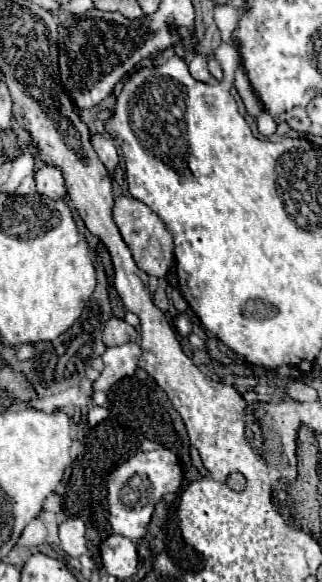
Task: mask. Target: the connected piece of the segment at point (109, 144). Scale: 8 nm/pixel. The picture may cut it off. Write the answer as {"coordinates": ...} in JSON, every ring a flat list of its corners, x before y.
{"coordinates":[[96,133,96,135,90,137,90,143,92,143,94,151,98,153,100,161,104,163,104,167,108,171,114,171,116,165,118,165,118,153,116,153,116,147,114,147,114,139]]}

